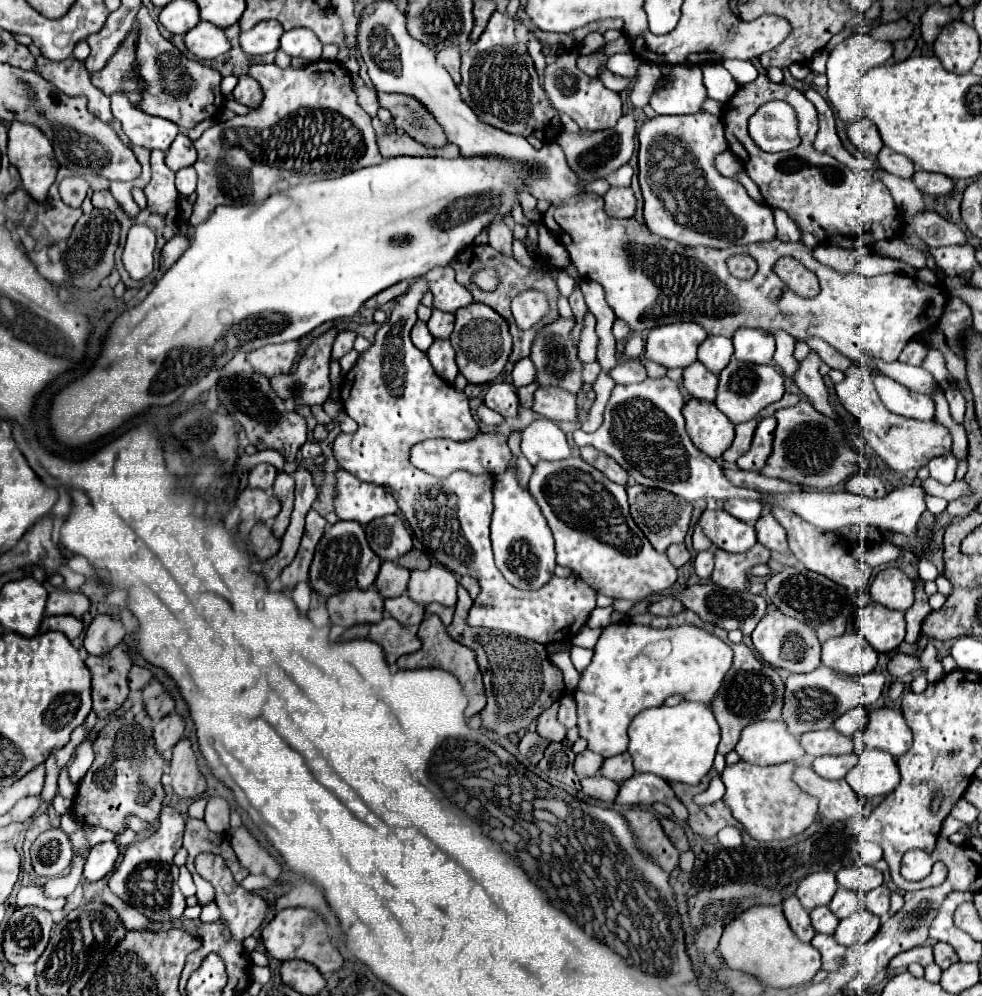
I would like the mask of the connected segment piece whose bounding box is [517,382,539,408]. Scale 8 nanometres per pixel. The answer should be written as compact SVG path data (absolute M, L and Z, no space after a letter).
M533 382L533 384L523 386L523 388L519 388L519 390L517 390L517 396L519 396L521 406L525 406L525 408L533 408L533 394L535 394L535 390L537 390L537 388L539 388L539 386Z

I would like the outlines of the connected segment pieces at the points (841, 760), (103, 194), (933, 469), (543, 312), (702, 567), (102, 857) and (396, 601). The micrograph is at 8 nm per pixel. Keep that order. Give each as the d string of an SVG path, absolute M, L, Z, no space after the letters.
M843 754L843 756L819 756L813 760L813 770L821 776L821 778L831 778L831 780L839 780L845 778L847 772L857 764L859 756L853 754Z
M99 190L99 192L93 192L91 200L93 200L93 206L95 206L95 208L107 208L107 210L111 210L111 212L115 212L115 214L123 212L123 208L115 202L111 190Z
M953 454L941 456L941 458L933 458L929 464L929 476L939 480L941 484L951 484L955 480L955 468L957 468L957 460L953 458Z
M523 290L511 302L511 312L513 312L515 324L521 330L529 330L549 314L549 300L539 290Z
M705 550L705 552L699 552L697 554L697 558L695 558L695 572L697 572L699 578L709 578L711 576L713 564L715 564L713 558L715 556L713 556L711 550Z
M115 840L97 844L97 846L91 850L91 854L89 854L87 862L85 862L83 878L89 880L89 882L95 882L95 880L105 878L105 876L111 872L113 864L115 864L115 860L117 860L117 854L119 854L119 850L117 850Z
M407 594L399 596L399 598L387 598L385 600L385 610L399 620L403 626L415 626L425 618L425 606L417 604L415 600L411 600Z

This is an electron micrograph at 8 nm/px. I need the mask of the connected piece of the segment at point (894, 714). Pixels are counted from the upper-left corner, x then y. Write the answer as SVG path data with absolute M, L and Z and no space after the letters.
M873 708L869 712L867 728L855 738L855 752L865 748L881 748L891 752L891 756L901 756L911 746L911 730L897 708Z

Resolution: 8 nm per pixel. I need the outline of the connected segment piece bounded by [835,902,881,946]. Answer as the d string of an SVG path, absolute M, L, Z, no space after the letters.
M861 902L861 908L853 916L843 918L839 922L839 926L835 930L835 938L843 946L855 946L855 944L863 944L863 942L871 940L871 936L875 936L875 932L879 932L879 928L881 928L881 918L867 912L865 904Z

